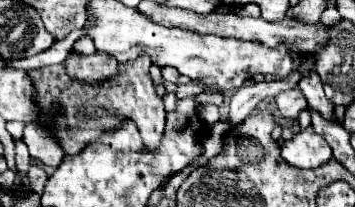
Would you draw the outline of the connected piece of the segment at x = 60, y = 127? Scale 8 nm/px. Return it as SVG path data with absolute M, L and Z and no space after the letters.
M138 57L136 61L130 61L130 65L120 65L120 75L116 79L104 81L100 85L86 85L74 81L66 75L64 65L50 65L30 71L30 77L34 77L34 85L38 85L38 105L42 109L52 103L62 105L54 123L50 121L46 125L50 131L54 131L52 137L64 147L66 153L78 153L84 145L96 141L102 133L116 131L124 121L134 121L138 125L138 131L148 151L160 147L164 137L166 111L162 97L158 97L156 87L150 79L150 65L152 63L148 57Z

